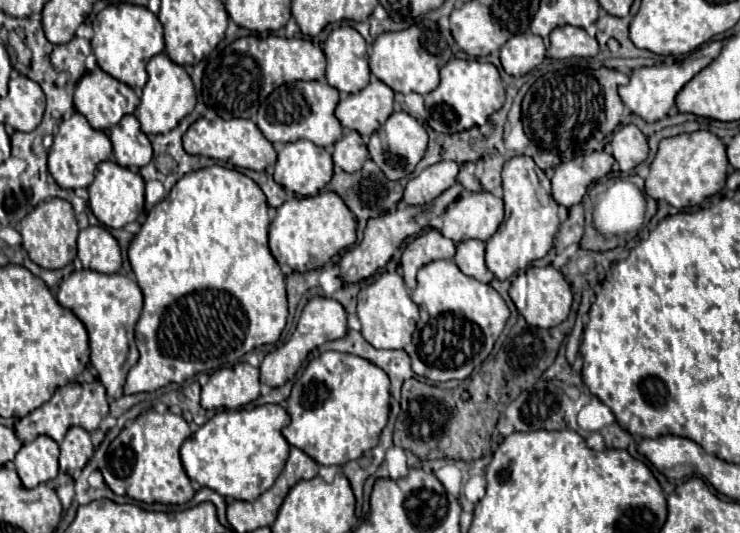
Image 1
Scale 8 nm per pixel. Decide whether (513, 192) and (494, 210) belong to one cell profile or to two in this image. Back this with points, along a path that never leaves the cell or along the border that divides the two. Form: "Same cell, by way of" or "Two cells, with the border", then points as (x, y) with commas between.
Two cells, with the border (485, 242), (496, 233), (498, 227), (503, 223), (505, 205), (502, 199)

